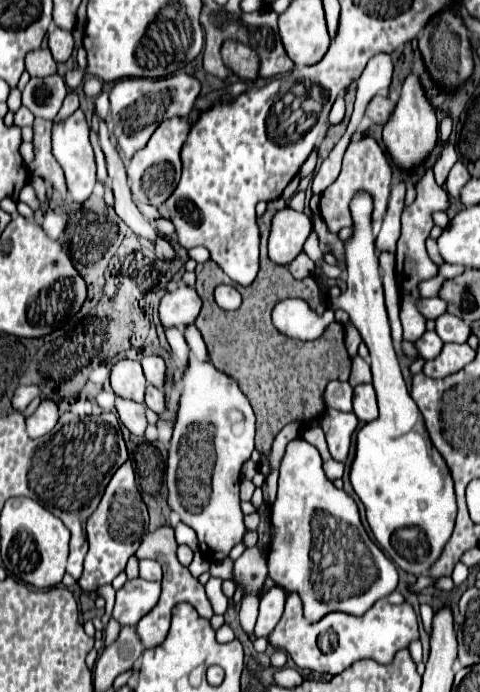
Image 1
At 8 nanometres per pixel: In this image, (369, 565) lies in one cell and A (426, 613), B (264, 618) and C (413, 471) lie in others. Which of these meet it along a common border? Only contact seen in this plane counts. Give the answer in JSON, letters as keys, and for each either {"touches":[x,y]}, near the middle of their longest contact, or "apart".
{"A":"apart","B":{"touches":[282,587]},"C":{"touches":[387,555]}}

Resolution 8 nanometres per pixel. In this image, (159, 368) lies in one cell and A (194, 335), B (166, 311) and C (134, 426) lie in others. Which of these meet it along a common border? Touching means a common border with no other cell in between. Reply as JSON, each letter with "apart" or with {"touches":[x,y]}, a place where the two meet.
{"A":"apart","B":"apart","C":"apart"}

